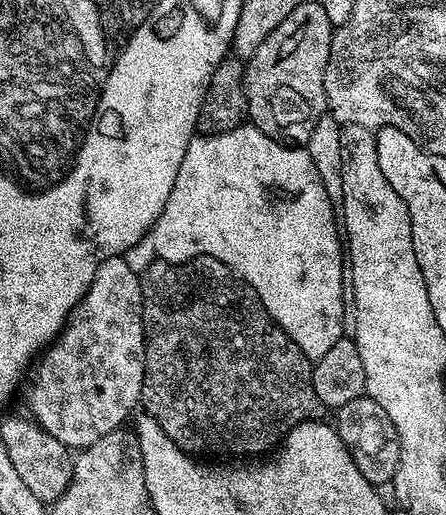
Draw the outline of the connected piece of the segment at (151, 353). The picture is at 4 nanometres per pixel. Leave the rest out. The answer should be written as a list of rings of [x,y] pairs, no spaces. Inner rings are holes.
[[[201,255],[183,263],[169,263],[163,259],[155,259],[148,269],[141,272],[142,281],[142,324],[146,338],[146,368],[142,382],[142,398],[140,407],[145,414],[154,418],[180,445],[180,449],[195,457],[258,457],[269,453],[281,443],[290,430],[296,425],[306,423],[310,419],[321,420],[324,408],[320,397],[316,397],[316,389],[312,389],[312,360],[304,357],[300,345],[276,325],[276,321],[264,309],[260,297],[241,279],[224,261],[216,257]]]

